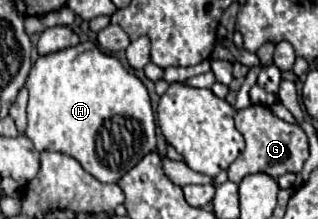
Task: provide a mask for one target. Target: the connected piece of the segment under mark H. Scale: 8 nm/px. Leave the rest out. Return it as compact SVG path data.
M89 41L39 57L31 67L25 87L29 91L29 125L25 135L35 143L35 149L55 151L77 159L81 167L101 183L117 183L147 153L155 151L155 117L147 87L133 73L125 71L115 57L105 55Z

